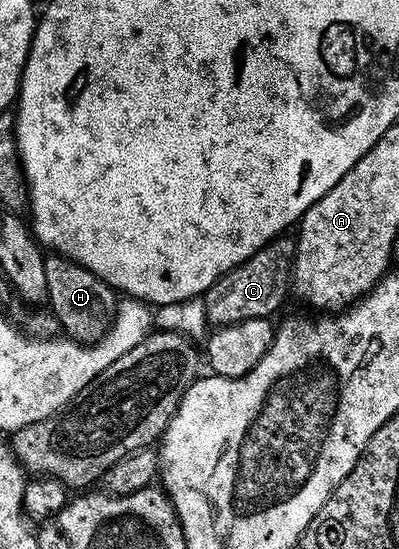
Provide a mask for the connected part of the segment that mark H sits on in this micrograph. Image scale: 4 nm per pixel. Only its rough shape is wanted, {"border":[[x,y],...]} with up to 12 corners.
{"border":[[45,257],[47,305],[67,337],[90,344],[117,295],[77,262]]}

